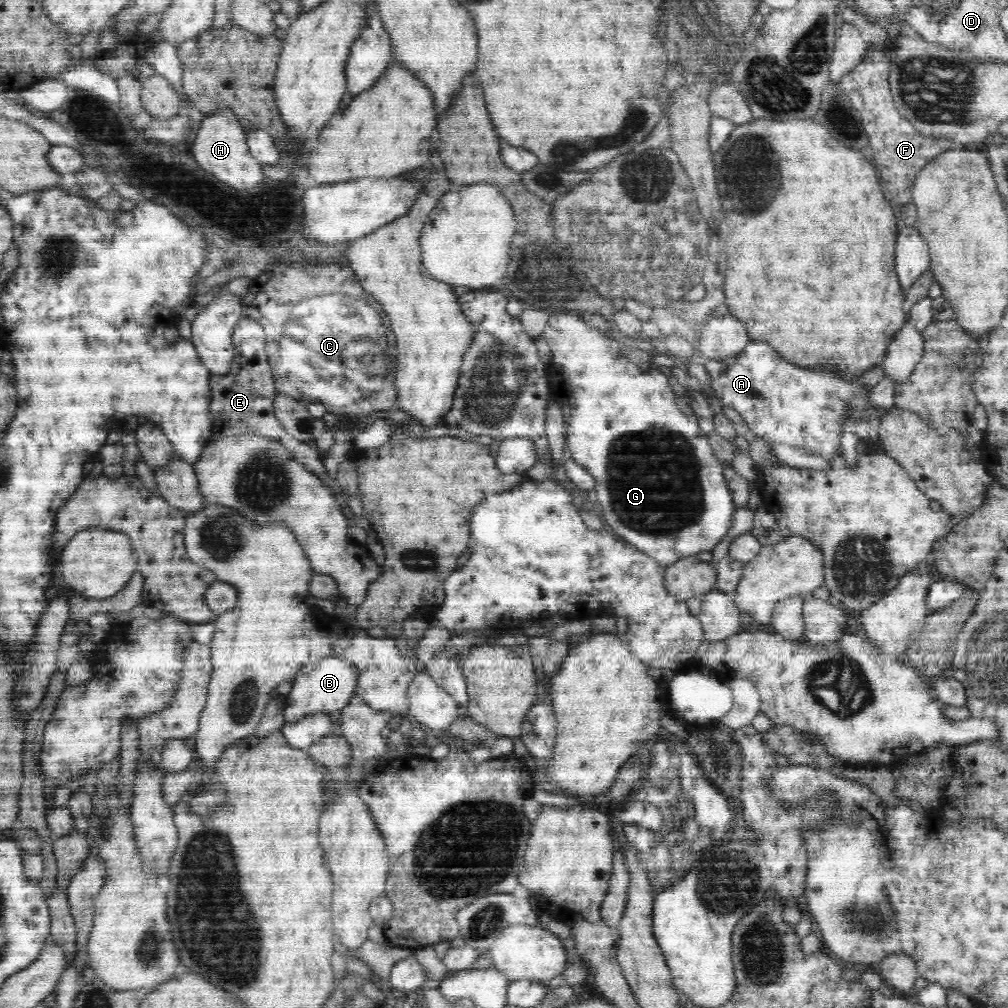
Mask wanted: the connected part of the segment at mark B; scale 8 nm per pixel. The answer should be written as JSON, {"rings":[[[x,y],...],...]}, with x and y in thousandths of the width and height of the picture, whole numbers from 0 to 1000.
{"rings":[[[337,652],[317,653],[301,659],[292,672],[290,683],[285,688],[284,700],[282,701],[283,718],[292,718],[300,710],[308,708],[328,708],[341,702],[346,694],[350,692],[355,670],[351,660],[337,655]]]}

